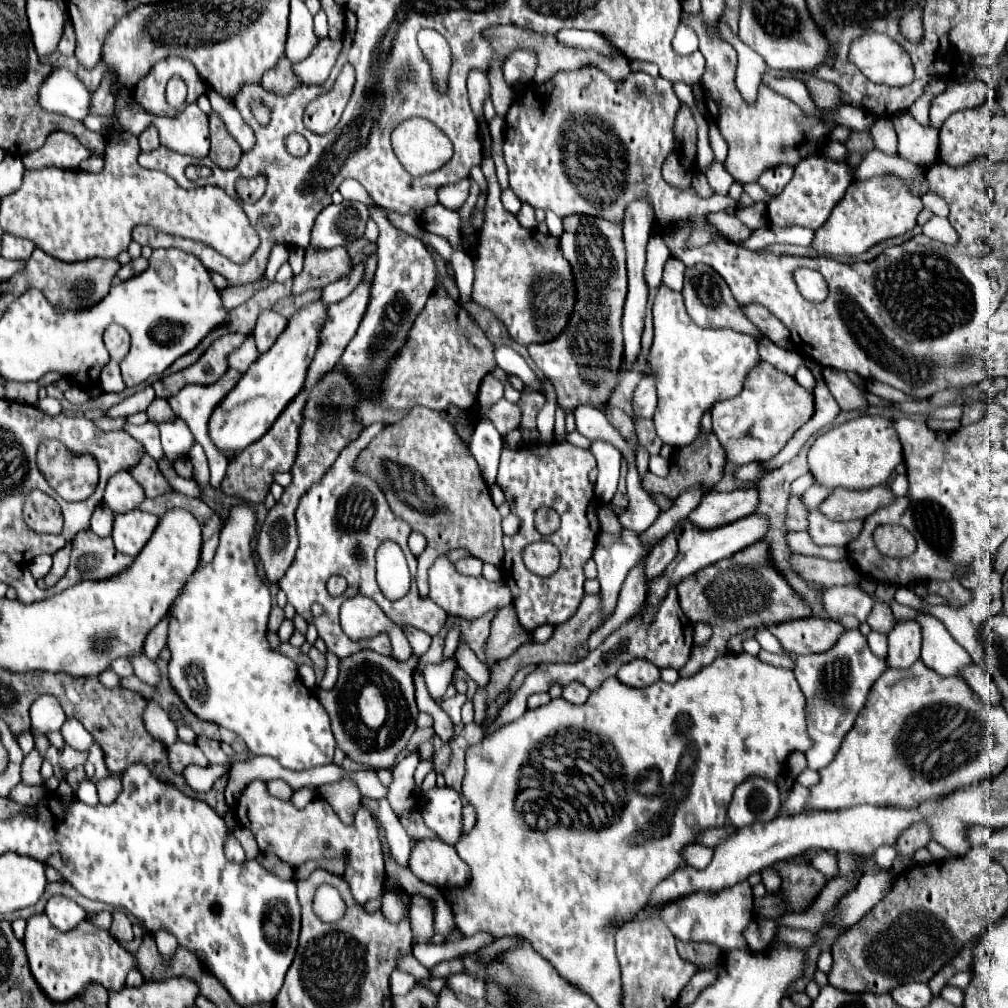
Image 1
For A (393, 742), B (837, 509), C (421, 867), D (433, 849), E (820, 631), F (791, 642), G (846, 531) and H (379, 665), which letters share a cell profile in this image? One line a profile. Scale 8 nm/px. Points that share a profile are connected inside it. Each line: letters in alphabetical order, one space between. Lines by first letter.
A H
B
C D
E F
G

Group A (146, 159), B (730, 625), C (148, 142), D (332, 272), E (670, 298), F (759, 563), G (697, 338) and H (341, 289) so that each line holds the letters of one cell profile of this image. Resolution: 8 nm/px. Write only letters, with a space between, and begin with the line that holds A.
A
B F
C
D
E G
H

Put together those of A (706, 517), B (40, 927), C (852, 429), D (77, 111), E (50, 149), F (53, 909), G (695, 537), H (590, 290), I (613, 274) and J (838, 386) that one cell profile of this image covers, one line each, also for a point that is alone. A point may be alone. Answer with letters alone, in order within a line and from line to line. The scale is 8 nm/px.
A
B
C
D
E
F
G
H I
J

